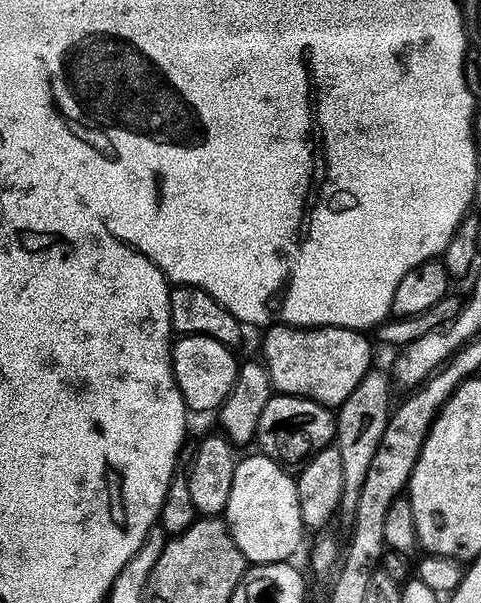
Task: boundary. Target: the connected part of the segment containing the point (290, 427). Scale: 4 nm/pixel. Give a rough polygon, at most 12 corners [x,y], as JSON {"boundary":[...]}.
{"boundary":[[272,395],[258,451],[302,465],[336,443],[336,413]]}

